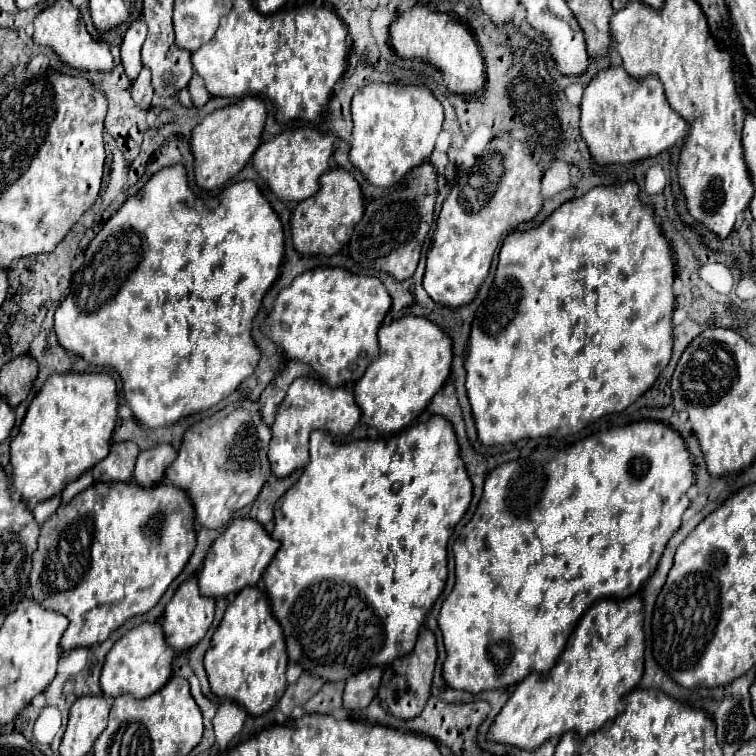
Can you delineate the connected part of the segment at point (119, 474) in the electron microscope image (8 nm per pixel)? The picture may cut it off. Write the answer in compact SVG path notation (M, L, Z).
M114 442L110 448L110 454L92 468L94 480L98 480L98 482L130 482L138 452L140 450L134 442Z

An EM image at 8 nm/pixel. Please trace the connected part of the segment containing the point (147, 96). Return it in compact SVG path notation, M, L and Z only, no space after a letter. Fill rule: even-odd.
M144 66L140 76L132 82L132 98L140 108L150 108L152 106L152 84L150 84L150 70Z

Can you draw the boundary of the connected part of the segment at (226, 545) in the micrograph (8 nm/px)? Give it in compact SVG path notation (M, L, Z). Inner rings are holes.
M236 518L228 524L228 528L216 538L210 546L202 570L198 572L198 586L200 594L208 598L232 596L246 586L256 586L262 572L270 564L278 550L278 542L252 518Z

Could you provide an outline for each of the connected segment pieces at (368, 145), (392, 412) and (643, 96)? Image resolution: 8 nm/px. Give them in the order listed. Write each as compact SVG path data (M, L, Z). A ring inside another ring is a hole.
M366 84L352 98L352 144L350 162L374 186L394 186L404 176L430 160L442 130L444 108L428 88L398 84Z
M406 316L378 330L380 356L354 386L354 398L362 410L362 420L380 434L394 434L420 416L432 396L450 374L452 340L430 320Z
M610 66L584 88L580 130L596 164L626 164L652 158L688 134L688 124L670 108L656 76L634 82L622 66Z

